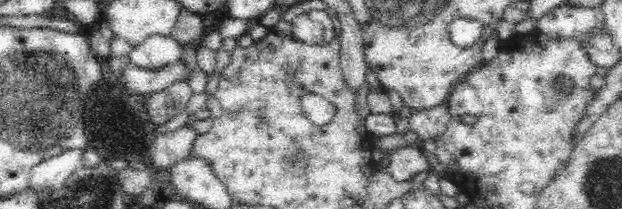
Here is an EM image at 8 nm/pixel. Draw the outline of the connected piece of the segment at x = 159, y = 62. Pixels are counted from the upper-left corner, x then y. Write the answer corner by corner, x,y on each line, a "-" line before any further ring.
154,35
129,52
129,60
137,67
157,71
182,58
183,46
171,36

